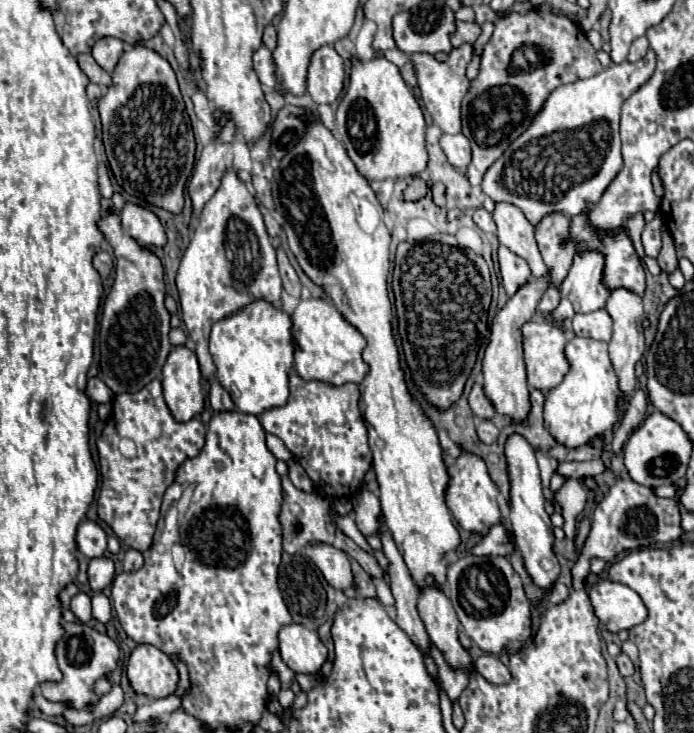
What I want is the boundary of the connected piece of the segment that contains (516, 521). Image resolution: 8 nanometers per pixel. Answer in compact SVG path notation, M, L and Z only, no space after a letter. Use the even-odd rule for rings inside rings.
M512 435L506 441L504 453L508 459L508 473L510 473L510 483L512 483L510 521L512 521L512 531L516 537L518 551L522 555L524 567L526 567L532 583L540 589L550 589L560 575L560 565L552 551L554 535L552 535L550 515L544 511L544 497L542 497L542 485L540 485L540 473L538 473L534 449L520 435Z

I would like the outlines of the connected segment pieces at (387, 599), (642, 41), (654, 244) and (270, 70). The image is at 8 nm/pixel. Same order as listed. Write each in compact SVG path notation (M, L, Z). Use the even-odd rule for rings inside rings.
M374 579L372 581L376 587L379 600L384 606L395 606L395 600L392 596L390 586L382 579Z
M638 37L634 43L632 43L632 47L630 47L630 53L628 53L628 61L630 63L636 63L636 61L640 61L644 55L646 55L646 51L648 51L648 39L646 37Z
M654 217L650 223L646 223L646 227L642 231L642 245L644 245L644 251L648 257L656 257L660 251L660 245L662 245L660 225L662 225L662 219Z
M260 47L254 53L254 71L262 83L264 93L272 93L276 87L276 79L274 79L274 65L272 65L272 51L268 47Z

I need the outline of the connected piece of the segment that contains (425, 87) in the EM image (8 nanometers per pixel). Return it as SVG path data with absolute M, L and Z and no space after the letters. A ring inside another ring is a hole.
M464 43L460 47L454 47L448 53L446 61L436 61L432 55L426 55L426 53L414 53L410 55L410 59L416 71L422 103L426 111L432 115L434 123L446 133L460 133L460 103L470 87L470 81L466 77L466 67L472 59L472 45Z

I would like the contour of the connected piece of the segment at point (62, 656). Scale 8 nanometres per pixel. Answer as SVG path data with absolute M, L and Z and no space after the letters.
M64 623L64 629L64 637L56 645L56 659L60 671L64 673L64 679L58 683L42 685L42 695L48 701L64 701L76 709L86 709L86 705L94 705L98 701L98 695L92 691L94 681L100 677L108 677L116 669L118 645L108 635L102 635L84 623Z

